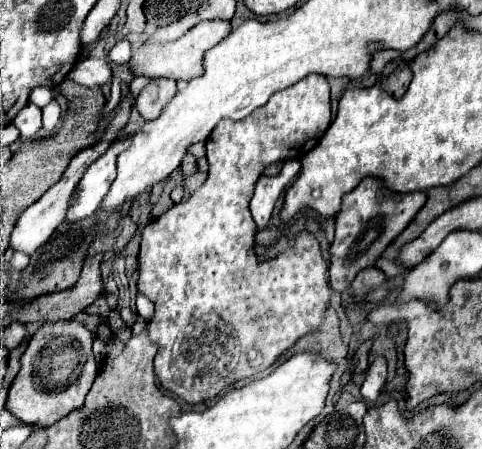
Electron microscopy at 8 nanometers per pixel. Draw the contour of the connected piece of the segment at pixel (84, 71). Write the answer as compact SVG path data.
M86 57L74 65L74 69L68 73L68 77L80 85L92 87L92 85L104 85L112 77L112 71L104 59Z

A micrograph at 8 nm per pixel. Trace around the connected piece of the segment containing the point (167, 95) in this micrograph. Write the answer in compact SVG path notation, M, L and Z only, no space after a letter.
M152 79L136 97L136 109L146 119L158 119L160 111L170 103L172 95L176 95L176 81L174 79Z

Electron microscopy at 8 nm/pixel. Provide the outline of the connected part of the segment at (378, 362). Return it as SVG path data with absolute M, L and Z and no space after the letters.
M378 357L374 359L374 363L370 365L368 373L366 373L366 379L362 383L360 393L366 401L376 401L382 385L386 383L387 376L387 361L384 357Z

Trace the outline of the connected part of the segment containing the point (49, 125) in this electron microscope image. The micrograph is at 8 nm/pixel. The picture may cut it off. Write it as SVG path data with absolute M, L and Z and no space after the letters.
M50 101L44 109L42 109L42 121L44 121L44 129L54 133L56 127L58 127L58 121L60 121L60 105L56 101Z

